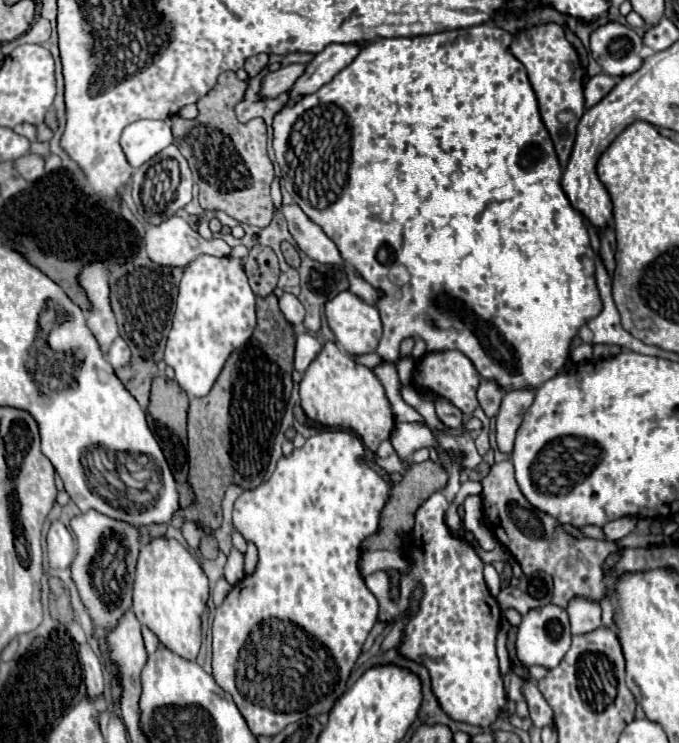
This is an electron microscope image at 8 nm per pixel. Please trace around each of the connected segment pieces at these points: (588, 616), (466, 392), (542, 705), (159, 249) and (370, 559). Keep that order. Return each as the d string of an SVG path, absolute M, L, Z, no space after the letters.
M573 597L567 605L567 613L571 619L571 633L583 635L601 625L601 607L597 601L587 597Z
M437 351L437 353L427 353L415 367L413 375L413 385L415 387L425 387L427 391L435 393L437 397L443 397L457 405L465 415L473 413L477 403L477 387L479 387L481 377L477 375L473 363L461 355L461 351Z
M525 679L521 685L521 693L529 705L529 717L533 721L535 727L545 727L545 725L553 725L553 711L551 707L545 703L543 695L537 689L537 683L531 679Z
M173 215L165 221L161 221L159 225L149 225L147 233L145 233L145 247L149 253L149 259L153 259L153 263L161 263L161 265L173 265L173 267L183 267L189 265L191 259L195 259L197 255L212 255L215 257L227 257L231 253L231 247L221 238L214 237L211 240L205 240L195 229L189 227L189 223L179 217Z
M365 551L361 555L359 571L363 577L377 573L377 571L385 571L385 569L397 569L403 573L409 569L409 563L397 551Z

